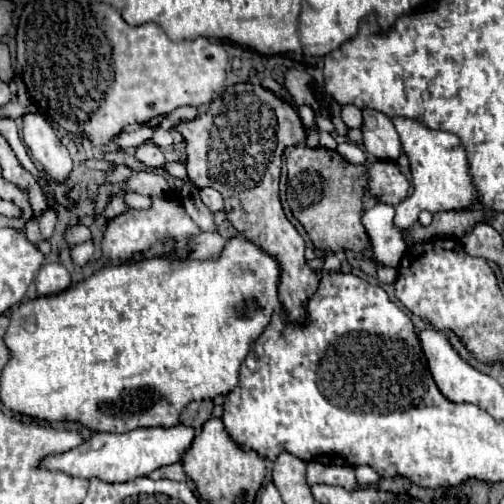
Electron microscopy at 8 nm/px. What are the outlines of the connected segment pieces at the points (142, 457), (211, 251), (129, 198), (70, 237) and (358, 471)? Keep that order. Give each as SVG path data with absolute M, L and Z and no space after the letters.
M177 425L177 427L151 427L151 429L135 429L127 433L95 433L81 447L67 451L65 455L55 455L43 459L43 467L65 471L73 477L85 479L105 479L109 483L125 483L135 477L143 477L153 473L159 467L175 465L183 459L183 455L191 449L191 443L197 435L197 429Z
M201 231L199 235L189 239L189 257L193 257L193 259L209 259L209 257L217 259L223 245L225 245L225 239L219 233Z
M125 193L125 201L129 203L131 209L149 209L151 207L151 197L139 195L139 193Z
M81 223L67 231L67 241L69 241L71 245L83 243L83 241L87 241L87 239L91 239L91 231L89 231L85 225L81 225Z
M355 467L355 477L357 477L357 483L359 483L361 487L375 485L377 479L381 479L371 467Z

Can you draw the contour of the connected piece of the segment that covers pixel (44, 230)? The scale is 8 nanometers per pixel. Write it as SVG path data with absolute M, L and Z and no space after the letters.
M45 213L45 215L39 217L39 229L41 229L41 235L43 235L45 239L49 239L49 237L53 235L55 223L57 223L57 215L55 215L55 213L53 213L53 215Z

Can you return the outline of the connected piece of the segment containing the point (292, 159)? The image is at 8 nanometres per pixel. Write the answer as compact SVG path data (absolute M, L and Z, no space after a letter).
M293 147L287 157L289 183L287 201L293 215L305 227L315 249L323 251L367 251L369 239L361 225L361 197L365 193L365 165L347 163L337 151L323 147Z

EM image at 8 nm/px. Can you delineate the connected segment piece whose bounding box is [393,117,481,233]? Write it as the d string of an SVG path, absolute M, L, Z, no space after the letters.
M395 117L393 125L401 137L403 151L409 157L413 185L415 185L413 195L403 199L395 207L395 227L401 233L407 233L415 225L415 219L421 211L431 211L431 213L461 211L461 209L467 209L471 203L481 201L479 191L477 191L475 181L469 171L467 151L457 135L447 133L447 131L427 129L421 123L411 121L411 119L403 119L403 117Z

